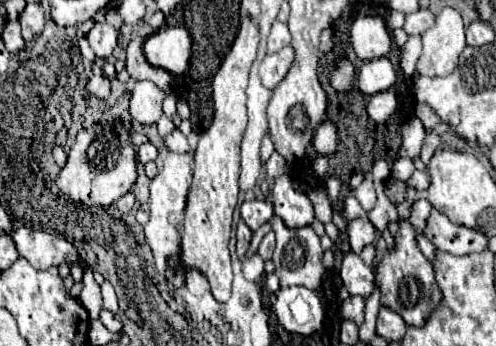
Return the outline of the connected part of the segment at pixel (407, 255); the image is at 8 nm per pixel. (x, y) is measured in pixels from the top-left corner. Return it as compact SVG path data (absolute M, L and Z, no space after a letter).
M399 219L399 231L395 235L395 249L385 253L383 261L379 263L379 271L375 281L381 287L381 303L399 313L407 325L423 327L427 317L433 313L433 309L443 299L441 289L435 281L435 269L433 265L423 257L421 249L415 241L415 231L409 219Z

